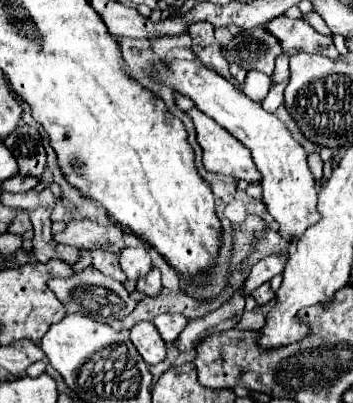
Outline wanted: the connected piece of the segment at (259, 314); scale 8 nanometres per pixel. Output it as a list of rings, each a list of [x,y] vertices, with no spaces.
[[[271,302],[271,304],[267,304],[265,308],[255,308],[255,310],[251,310],[251,312],[243,312],[243,318],[239,320],[239,324],[237,324],[237,330],[251,330],[251,332],[255,332],[255,330],[259,330],[261,326],[263,326],[263,320],[265,320],[265,314],[267,314],[267,308],[269,306],[273,306],[275,302]]]

